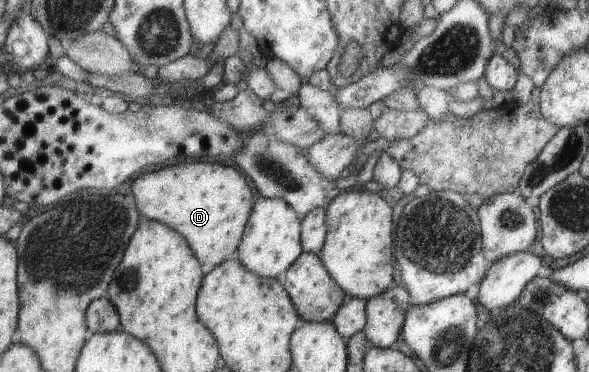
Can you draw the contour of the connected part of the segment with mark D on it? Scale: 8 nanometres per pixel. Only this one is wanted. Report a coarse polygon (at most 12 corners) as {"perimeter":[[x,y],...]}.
{"perimeter":[[179,162],[133,180],[138,214],[177,232],[203,274],[235,255],[242,172]]}

